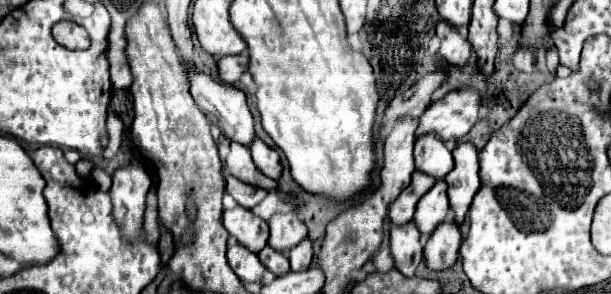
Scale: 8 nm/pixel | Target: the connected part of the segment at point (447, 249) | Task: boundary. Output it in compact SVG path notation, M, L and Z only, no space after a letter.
M453 218L443 220L435 232L429 236L425 244L425 258L427 268L431 272L441 272L445 268L451 268L455 264L457 252L461 244L461 232Z

